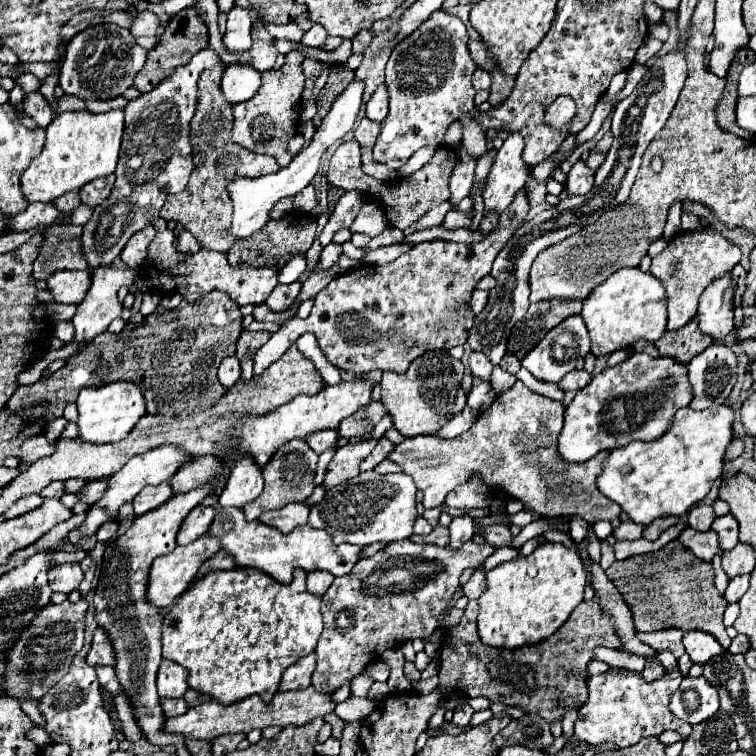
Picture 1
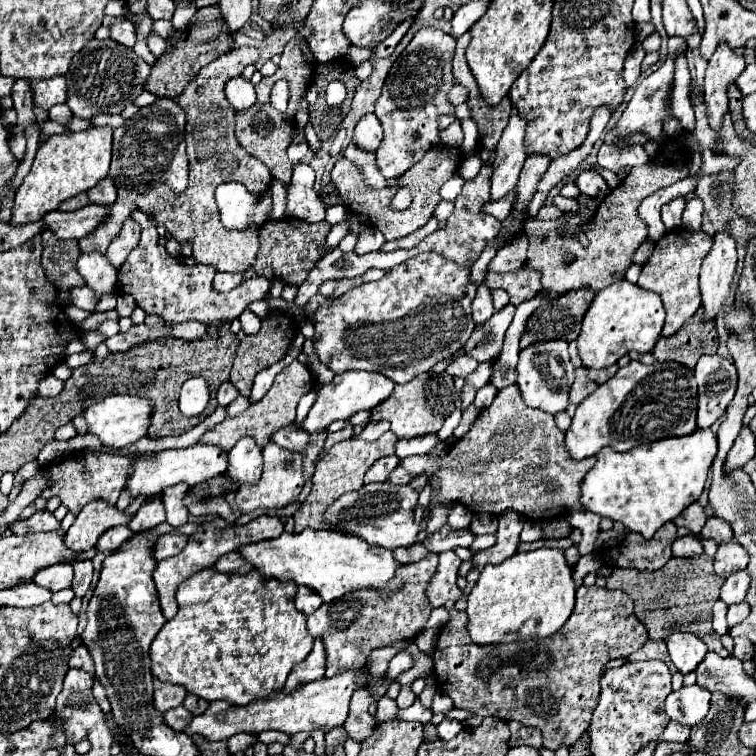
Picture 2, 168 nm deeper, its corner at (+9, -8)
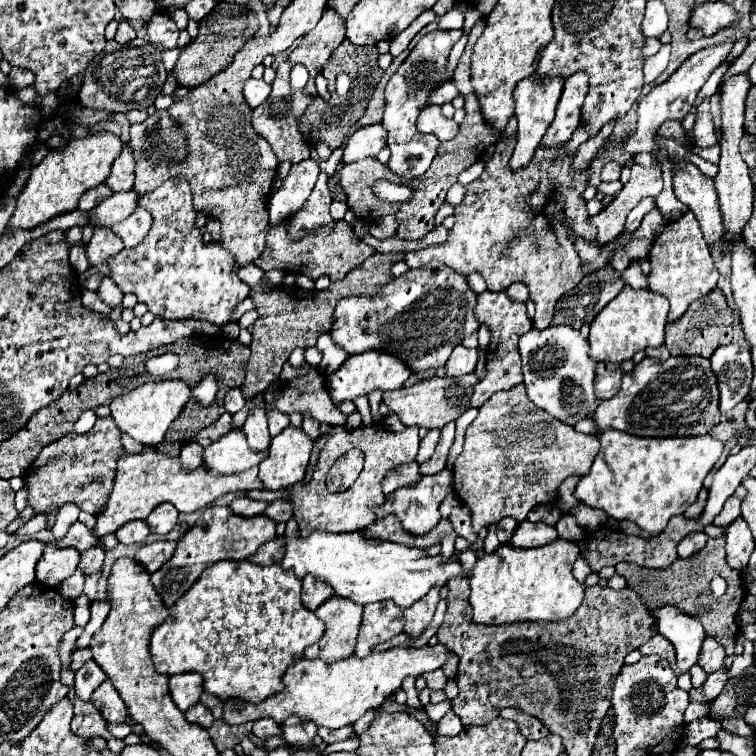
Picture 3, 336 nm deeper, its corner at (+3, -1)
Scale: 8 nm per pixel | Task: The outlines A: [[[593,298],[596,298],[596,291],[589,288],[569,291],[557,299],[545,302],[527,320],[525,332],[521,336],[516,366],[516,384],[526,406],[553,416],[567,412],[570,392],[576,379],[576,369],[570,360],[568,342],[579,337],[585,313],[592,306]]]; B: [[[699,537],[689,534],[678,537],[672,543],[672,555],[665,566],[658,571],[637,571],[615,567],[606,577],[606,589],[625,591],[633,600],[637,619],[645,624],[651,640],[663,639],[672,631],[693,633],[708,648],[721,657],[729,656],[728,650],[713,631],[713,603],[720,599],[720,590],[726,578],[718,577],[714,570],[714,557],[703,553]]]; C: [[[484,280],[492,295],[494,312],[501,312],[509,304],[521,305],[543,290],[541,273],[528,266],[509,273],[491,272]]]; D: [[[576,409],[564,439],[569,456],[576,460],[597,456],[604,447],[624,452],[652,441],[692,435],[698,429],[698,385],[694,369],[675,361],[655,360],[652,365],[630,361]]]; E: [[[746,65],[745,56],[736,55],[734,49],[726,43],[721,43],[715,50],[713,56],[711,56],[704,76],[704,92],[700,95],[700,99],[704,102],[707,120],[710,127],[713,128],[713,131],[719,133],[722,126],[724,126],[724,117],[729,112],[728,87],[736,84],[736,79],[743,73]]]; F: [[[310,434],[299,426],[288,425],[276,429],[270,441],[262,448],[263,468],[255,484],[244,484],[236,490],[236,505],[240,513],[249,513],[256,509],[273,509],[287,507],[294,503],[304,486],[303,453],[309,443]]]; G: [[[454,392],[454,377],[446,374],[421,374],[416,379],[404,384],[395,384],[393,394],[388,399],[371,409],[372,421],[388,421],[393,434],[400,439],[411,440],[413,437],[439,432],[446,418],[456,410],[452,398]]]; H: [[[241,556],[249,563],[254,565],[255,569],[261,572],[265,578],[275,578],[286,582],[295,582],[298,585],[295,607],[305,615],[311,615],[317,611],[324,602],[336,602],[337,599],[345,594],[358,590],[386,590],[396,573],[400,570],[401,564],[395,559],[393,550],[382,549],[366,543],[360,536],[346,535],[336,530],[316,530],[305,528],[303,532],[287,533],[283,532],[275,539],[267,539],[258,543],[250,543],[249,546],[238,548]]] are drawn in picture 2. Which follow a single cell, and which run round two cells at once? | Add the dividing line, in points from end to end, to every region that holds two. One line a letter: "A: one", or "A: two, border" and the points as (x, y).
A: two, border (568, 341), (563, 338), (539, 340), (520, 349)
B: two, border (702, 553), (694, 557), (673, 557)
C: two, border (490, 290), (502, 288), (508, 294), (510, 303)
D: one
E: one
F: two, border (270, 441), (273, 440), (285, 449), (296, 450), (302, 453)
G: one
H: two, border (298, 586), (308, 586), (324, 601)

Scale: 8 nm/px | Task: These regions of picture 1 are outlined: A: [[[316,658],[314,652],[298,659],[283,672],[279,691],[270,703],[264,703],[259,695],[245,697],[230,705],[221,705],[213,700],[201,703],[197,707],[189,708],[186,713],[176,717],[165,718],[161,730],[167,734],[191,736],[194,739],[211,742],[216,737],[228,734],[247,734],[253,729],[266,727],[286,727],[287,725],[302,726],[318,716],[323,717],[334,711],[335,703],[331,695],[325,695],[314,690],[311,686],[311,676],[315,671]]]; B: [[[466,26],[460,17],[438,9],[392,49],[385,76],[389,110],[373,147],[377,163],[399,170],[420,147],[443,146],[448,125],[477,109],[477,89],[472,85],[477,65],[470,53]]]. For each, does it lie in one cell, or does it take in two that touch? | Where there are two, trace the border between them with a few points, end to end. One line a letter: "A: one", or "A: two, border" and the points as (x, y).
A: two, border (311, 686), (295, 689), (279, 691)
B: one

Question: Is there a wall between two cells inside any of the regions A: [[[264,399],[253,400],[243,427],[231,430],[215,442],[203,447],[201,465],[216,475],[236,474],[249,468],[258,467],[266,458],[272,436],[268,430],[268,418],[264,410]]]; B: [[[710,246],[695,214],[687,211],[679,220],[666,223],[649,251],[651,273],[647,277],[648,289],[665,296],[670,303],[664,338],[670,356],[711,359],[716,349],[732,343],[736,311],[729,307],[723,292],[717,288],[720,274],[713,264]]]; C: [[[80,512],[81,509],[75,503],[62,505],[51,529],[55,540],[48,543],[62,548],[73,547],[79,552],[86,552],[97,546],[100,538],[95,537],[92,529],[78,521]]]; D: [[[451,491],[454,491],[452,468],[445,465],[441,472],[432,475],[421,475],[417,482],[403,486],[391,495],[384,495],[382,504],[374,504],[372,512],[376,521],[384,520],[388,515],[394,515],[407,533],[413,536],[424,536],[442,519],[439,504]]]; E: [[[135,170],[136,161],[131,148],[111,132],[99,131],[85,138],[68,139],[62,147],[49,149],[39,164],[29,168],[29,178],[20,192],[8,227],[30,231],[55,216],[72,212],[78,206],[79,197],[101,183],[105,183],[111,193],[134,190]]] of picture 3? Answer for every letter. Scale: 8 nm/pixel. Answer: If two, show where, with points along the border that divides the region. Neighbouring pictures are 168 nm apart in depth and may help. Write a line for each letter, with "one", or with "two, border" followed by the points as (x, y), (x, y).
A: two, border (241, 429), (249, 447), (255, 451), (267, 451)
B: two, border (716, 287), (695, 299), (675, 321), (668, 323)
C: two, border (77, 521), (61, 537), (55, 539)
D: one
E: two, border (123, 144), (122, 150), (112, 162), (104, 182)

